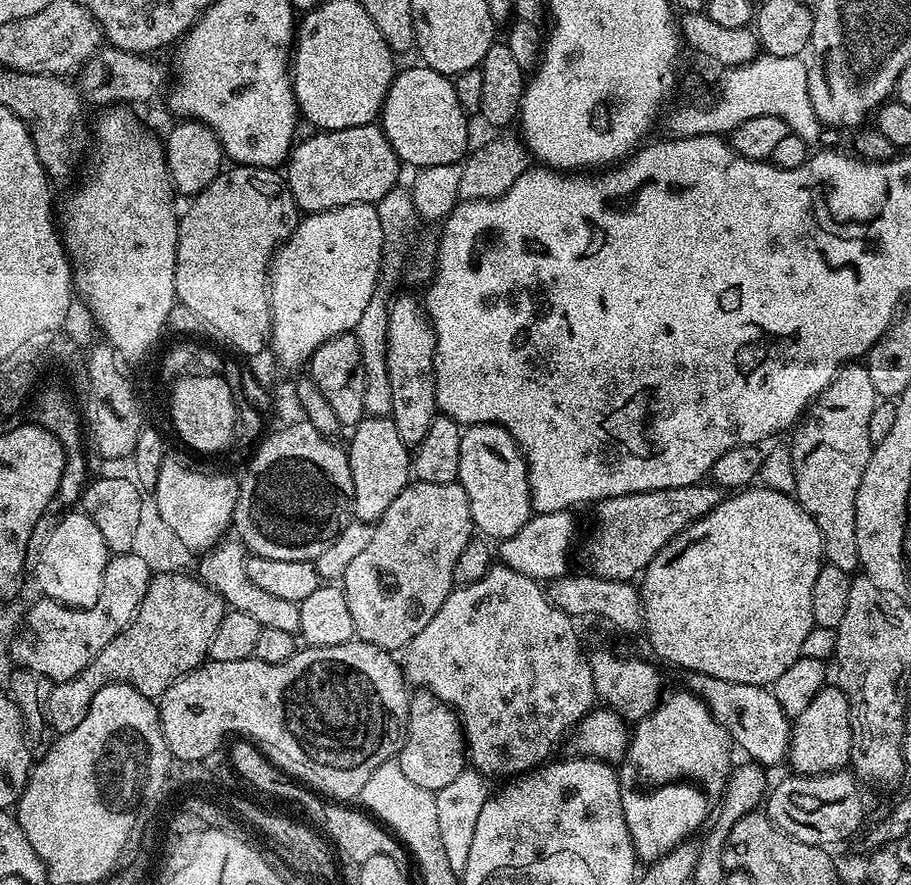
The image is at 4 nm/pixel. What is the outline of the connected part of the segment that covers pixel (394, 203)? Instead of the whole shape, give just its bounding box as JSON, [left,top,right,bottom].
[355,182,418,417]

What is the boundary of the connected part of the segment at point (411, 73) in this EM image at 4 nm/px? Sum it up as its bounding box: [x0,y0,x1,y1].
[378,66,469,170]

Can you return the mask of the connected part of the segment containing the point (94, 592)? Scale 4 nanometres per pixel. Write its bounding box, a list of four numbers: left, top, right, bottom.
[40,510,110,608]

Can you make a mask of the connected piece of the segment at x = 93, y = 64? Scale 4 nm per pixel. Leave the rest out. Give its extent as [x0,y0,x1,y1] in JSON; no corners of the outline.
[74,46,169,106]

